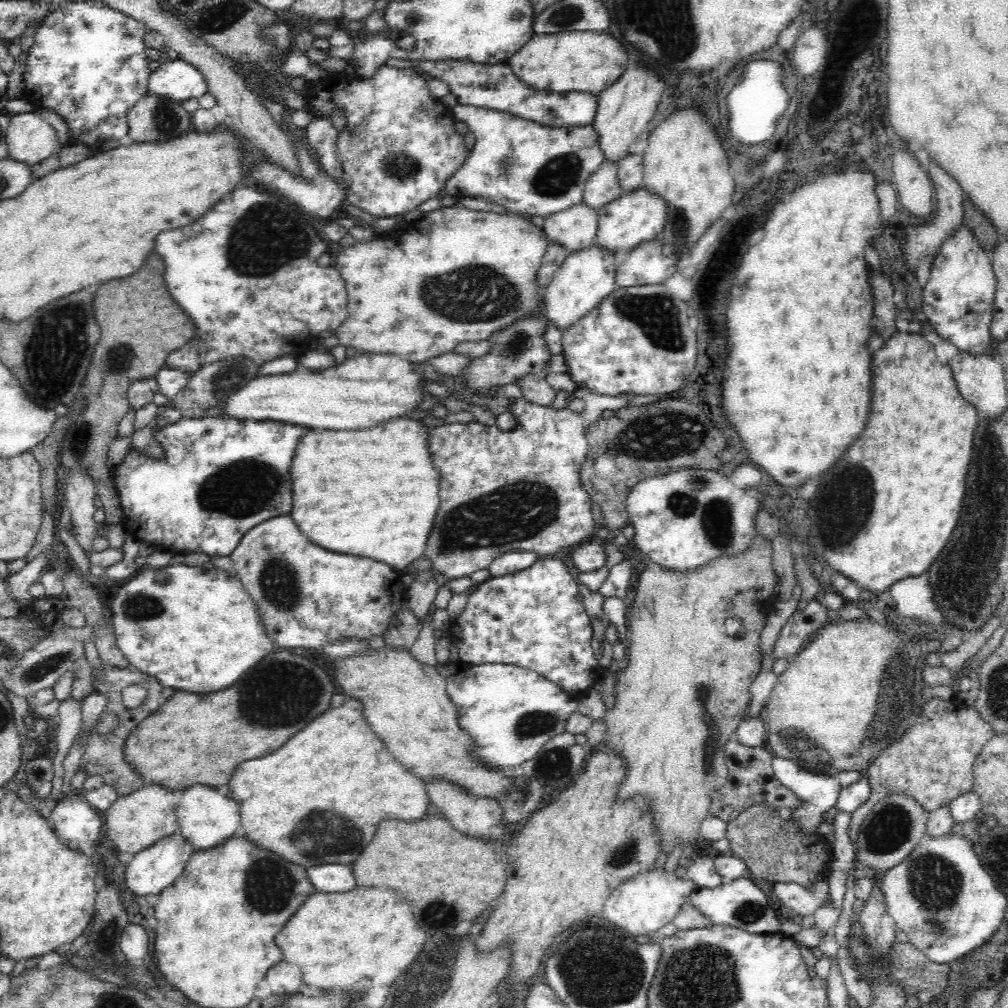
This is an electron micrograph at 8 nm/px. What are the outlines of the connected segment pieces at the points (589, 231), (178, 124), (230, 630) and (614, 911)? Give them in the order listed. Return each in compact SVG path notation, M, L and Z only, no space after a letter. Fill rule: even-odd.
M584 202L544 218L542 231L549 244L560 246L567 254L593 245L598 230L598 211Z
M143 94L127 114L130 140L140 142L169 142L192 128L191 114L181 103Z
M174 561L166 567L156 570L139 570L131 576L131 580L122 586L114 600L110 602L111 618L109 623L112 625L116 646L124 653L124 657L128 659L130 665L138 669L142 674L150 675L151 678L158 679L158 682L164 687L176 688L176 690L186 690L186 692L196 692L196 694L206 694L206 692L218 692L224 690L228 686L232 686L248 668L252 668L256 662L260 662L266 654L270 654L272 650L272 642L260 622L260 616L256 612L256 604L250 600L250 596L246 594L244 586L238 582L238 577L231 576L224 570L216 570L216 567L207 565L206 567L189 566L184 562Z
M646 870L646 874L638 873L628 878L610 894L604 906L604 920L610 920L614 928L622 928L632 936L651 934L673 922L681 906L690 901L698 889L692 880L680 880L674 874L664 874L662 870Z

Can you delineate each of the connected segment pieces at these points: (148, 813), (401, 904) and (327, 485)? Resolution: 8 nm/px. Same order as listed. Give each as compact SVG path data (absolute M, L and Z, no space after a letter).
M154 784L143 786L129 795L122 796L122 798L119 797L104 812L107 834L117 851L125 858L129 858L178 831L179 822L176 816L177 805L175 804L177 797L178 795L170 788Z
M354 888L350 892L344 892L344 894L312 894L304 904L302 908L286 922L286 926L276 934L276 944L280 947L280 950L284 952L284 960L288 960L290 964L296 964L302 974L304 974L304 984L310 984L310 986L316 986L316 988L334 988L334 984L342 984L342 988L362 988L362 990L368 990L372 986L384 986L384 984L392 984L398 976L402 976L402 972L406 972L406 968L416 960L418 952L422 952L422 946L426 942L426 932L418 928L418 924L414 922L414 916L412 916L412 910L408 906L408 902L402 898L400 892L392 890L392 888L382 888L382 890L376 890L376 888Z
M404 416L366 429L308 429L294 450L292 520L314 544L366 556L401 572L424 555L438 512L438 470L430 460L425 426Z

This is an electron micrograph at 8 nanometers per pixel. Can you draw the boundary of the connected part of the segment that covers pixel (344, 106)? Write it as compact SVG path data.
M384 64L376 70L375 76L370 76L368 78L354 76L354 80L352 80L352 78L322 80L322 82L316 82L316 90L314 90L314 88L310 90L308 102L310 102L310 106L314 108L316 116L324 116L324 119L327 119L328 114L334 109L342 109L342 111L344 111L346 126L344 126L341 131L338 130L338 133L335 134L335 158L338 159L339 166L342 167L342 170L350 180L348 198L346 199L348 199L350 204L356 206L356 208L360 208L360 210L364 210L364 212L368 212L368 214L374 214L374 216L379 218L397 216L409 210L414 210L414 208L420 206L422 202L426 202L426 200L430 200L430 198L441 195L441 191L444 189L444 186L446 186L447 180L451 176L454 176L454 173L458 172L458 169L466 162L470 150L466 148L466 143L464 143L462 135L456 133L454 127L455 120L452 120L453 113L451 110L448 110L446 106L442 106L442 102L438 102L438 99L430 96L427 81L428 77L412 69L389 67Z

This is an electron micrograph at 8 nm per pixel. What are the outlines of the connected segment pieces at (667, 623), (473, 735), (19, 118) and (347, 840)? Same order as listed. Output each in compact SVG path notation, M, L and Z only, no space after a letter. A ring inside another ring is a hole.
M753 536L749 542L748 548L744 552L732 554L730 556L714 557L706 564L700 565L698 568L686 569L676 572L664 568L660 564L650 562L645 570L640 573L638 591L631 609L628 612L627 620L628 630L630 630L630 645L628 646L628 665L625 669L616 672L615 680L615 705L612 709L608 709L605 716L606 745L610 749L620 749L626 758L629 760L629 771L626 775L621 789L617 792L619 800L626 801L627 798L632 798L638 793L642 793L647 800L653 802L653 810L655 810L655 823L658 827L658 833L662 835L660 857L666 859L676 844L694 844L700 835L700 824L707 818L710 811L712 794L720 790L726 785L729 780L729 771L725 762L725 746L730 739L732 733L738 728L738 725L748 717L749 701L750 701L750 685L754 679L760 674L761 660L760 648L758 647L760 632L764 628L764 618L766 618L766 610L772 606L772 598L774 598L774 585L776 584L774 569L772 566L772 544L764 542L760 536ZM728 618L737 618L741 622L741 631L738 634L729 636L726 633L724 622Z
M462 661L446 662L438 672L445 677L446 692L457 706L458 724L472 741L472 759L486 771L508 774L530 761L541 751L546 741L562 734L570 714L578 711L580 696L566 694L562 688L546 680L534 669L512 664L468 664Z
M36 111L19 113L9 120L6 142L10 158L31 166L53 156L59 146L54 127Z
M348 697L340 708L330 708L312 720L274 754L246 760L238 766L227 784L229 798L238 804L240 810L243 838L304 868L318 864L352 864L358 858L360 848L370 844L378 820L414 820L426 812L429 797L423 780L390 756L382 740L366 728L362 710L358 699Z

